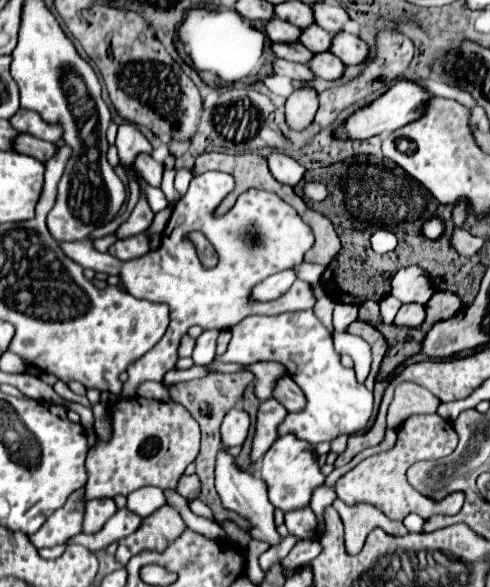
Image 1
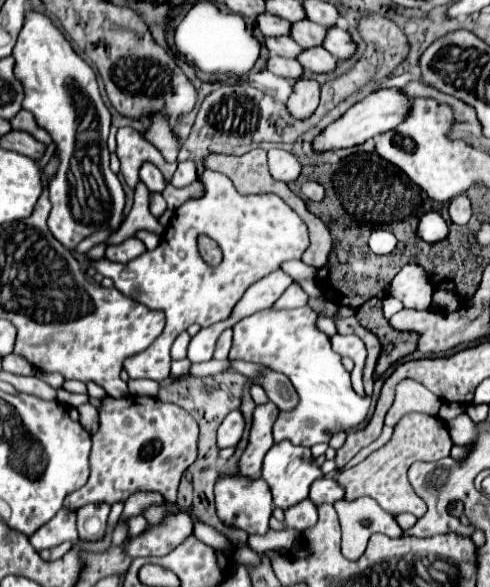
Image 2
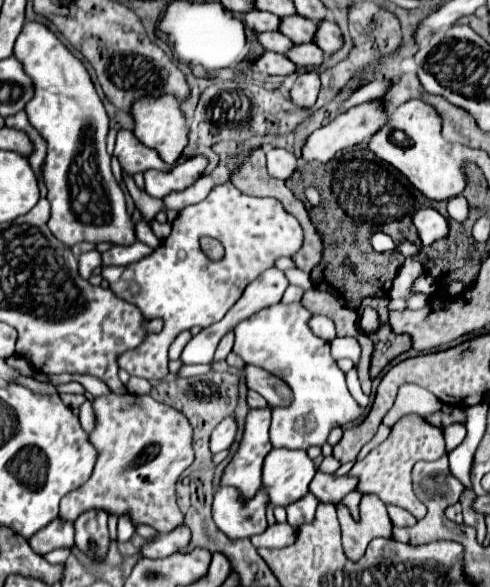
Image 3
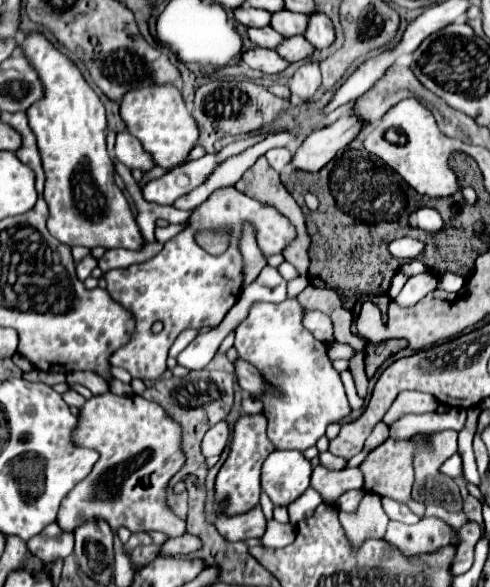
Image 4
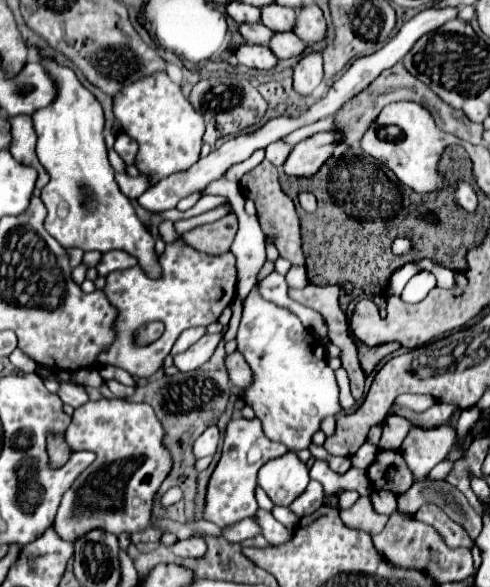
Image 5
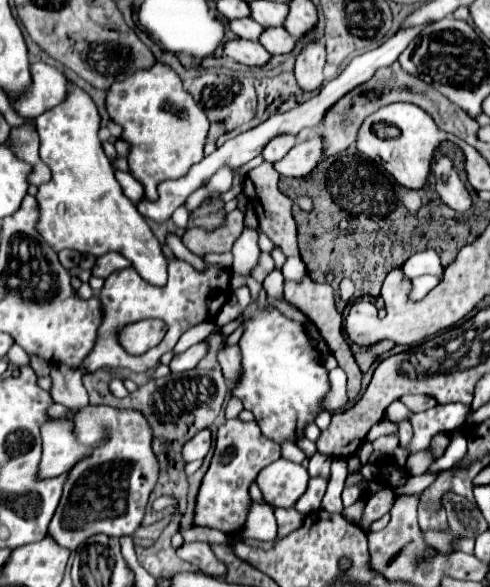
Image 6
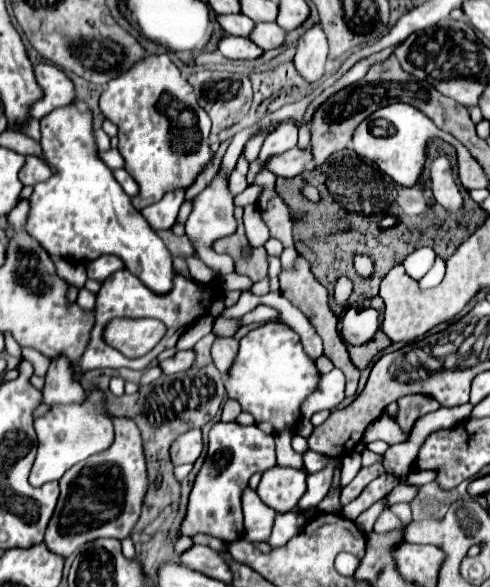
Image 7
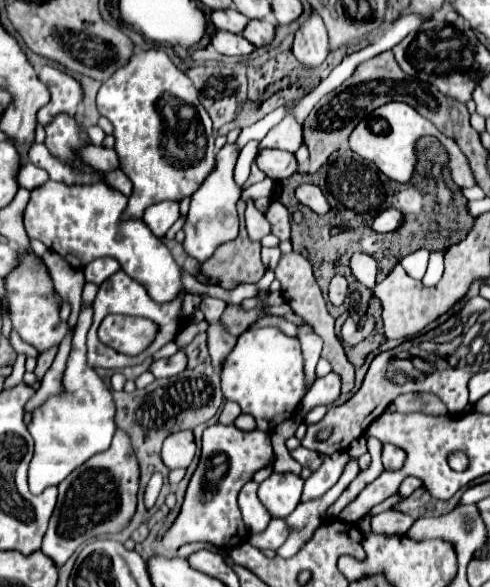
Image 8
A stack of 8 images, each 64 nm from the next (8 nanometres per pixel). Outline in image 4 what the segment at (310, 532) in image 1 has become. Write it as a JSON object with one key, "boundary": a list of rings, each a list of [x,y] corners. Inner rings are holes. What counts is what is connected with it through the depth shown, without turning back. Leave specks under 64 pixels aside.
{"boundary":[[[308,488],[308,492],[304,492],[298,500],[294,500],[288,506],[288,514],[290,514],[290,522],[296,526],[300,520],[306,520],[308,516],[312,516],[312,512],[316,510],[316,506],[322,502],[322,496],[316,494],[316,490]]]}

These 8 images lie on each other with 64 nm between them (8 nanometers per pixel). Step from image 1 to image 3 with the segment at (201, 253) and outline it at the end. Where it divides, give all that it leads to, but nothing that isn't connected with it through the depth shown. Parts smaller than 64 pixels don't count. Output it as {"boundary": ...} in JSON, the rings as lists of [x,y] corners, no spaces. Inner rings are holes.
{"boundary":[[[202,238],[202,240],[200,240],[200,246],[202,246],[202,252],[204,252],[210,260],[214,260],[214,262],[224,256],[222,244],[220,244],[218,240],[214,240],[214,238]]]}

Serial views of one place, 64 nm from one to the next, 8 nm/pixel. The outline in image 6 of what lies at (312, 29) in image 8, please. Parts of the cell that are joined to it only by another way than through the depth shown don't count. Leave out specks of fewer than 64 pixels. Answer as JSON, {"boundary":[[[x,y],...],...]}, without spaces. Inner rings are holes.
{"boundary":[[[316,42],[316,44],[308,44],[298,56],[296,56],[296,82],[304,92],[312,92],[318,90],[324,82],[324,68],[326,62],[326,50],[324,44]]]}

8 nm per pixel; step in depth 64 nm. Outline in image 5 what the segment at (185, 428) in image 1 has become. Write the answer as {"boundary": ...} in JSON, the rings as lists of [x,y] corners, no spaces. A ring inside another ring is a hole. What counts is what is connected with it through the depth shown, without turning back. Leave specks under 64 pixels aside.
{"boundary":[[[122,398],[88,400],[74,410],[72,424],[66,430],[66,442],[72,450],[92,450],[96,460],[76,478],[72,488],[62,496],[54,530],[60,538],[74,542],[88,530],[102,528],[112,534],[142,532],[146,528],[158,528],[162,532],[176,534],[178,538],[190,538],[198,532],[220,536],[216,524],[200,520],[200,530],[188,530],[186,524],[170,518],[154,520],[152,508],[160,484],[172,470],[172,454],[164,448],[164,426],[156,420],[152,406],[144,402],[128,402]]]}

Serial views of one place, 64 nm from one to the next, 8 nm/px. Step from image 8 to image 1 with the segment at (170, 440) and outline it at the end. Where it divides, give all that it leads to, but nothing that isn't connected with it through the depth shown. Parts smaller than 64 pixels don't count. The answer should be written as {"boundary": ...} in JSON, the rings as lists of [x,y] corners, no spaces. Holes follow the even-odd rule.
{"boundary":[[[232,408],[224,416],[224,446],[242,446],[250,430],[250,416],[242,408]]]}

